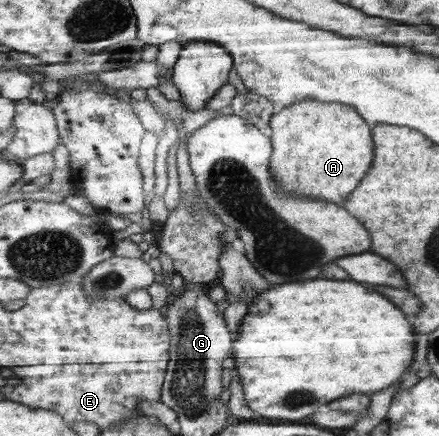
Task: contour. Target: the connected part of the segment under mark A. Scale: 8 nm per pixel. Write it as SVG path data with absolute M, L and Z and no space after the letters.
M304 100L275 113L271 118L271 127L273 134L270 137L274 147L271 169L276 174L276 183L280 184L280 188L284 184L284 188L292 194L344 204L346 198L358 188L366 172L372 168L373 126L358 114L358 109L348 104Z

